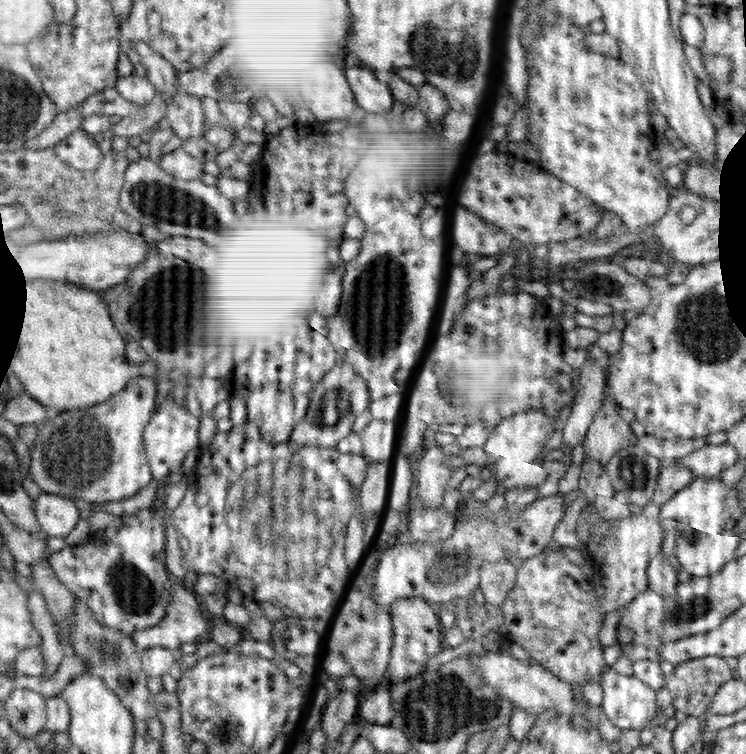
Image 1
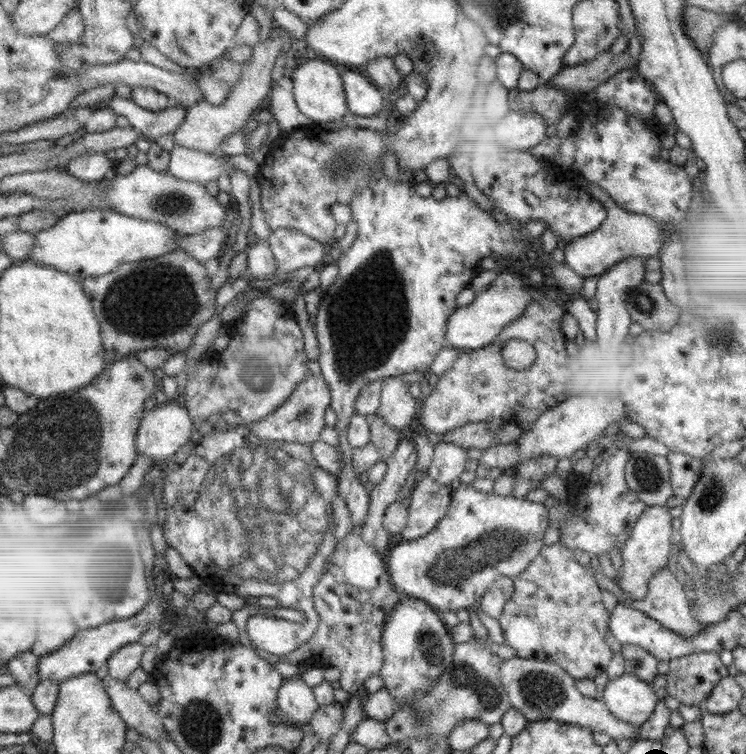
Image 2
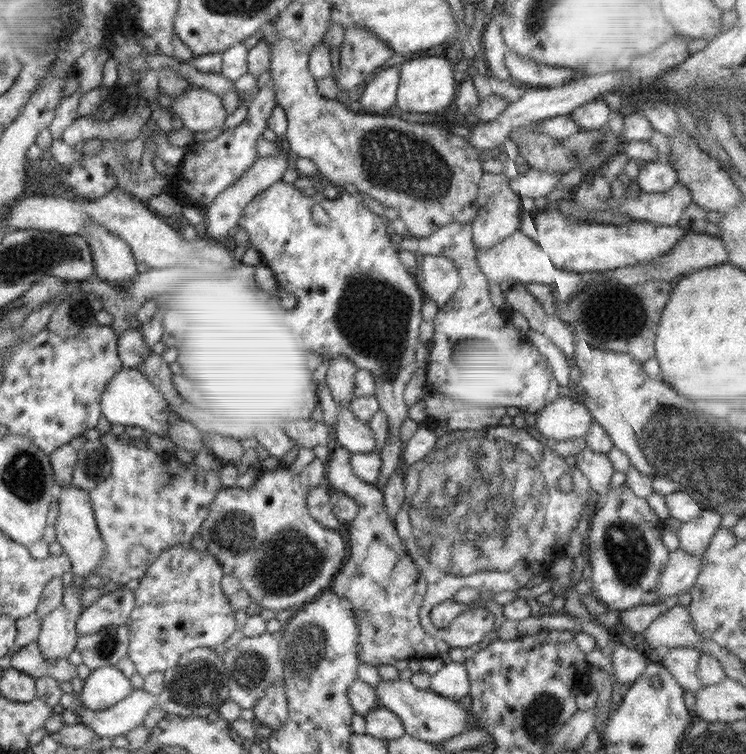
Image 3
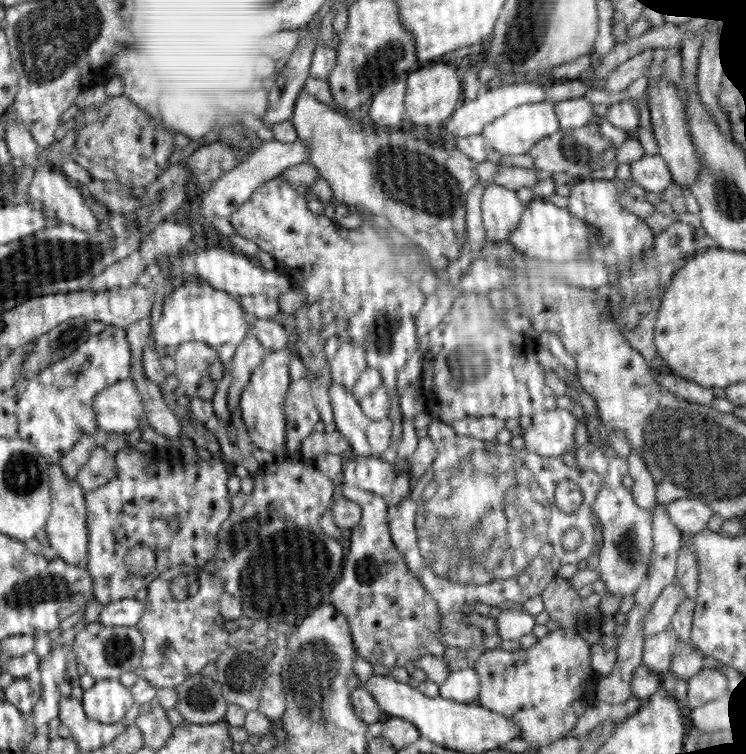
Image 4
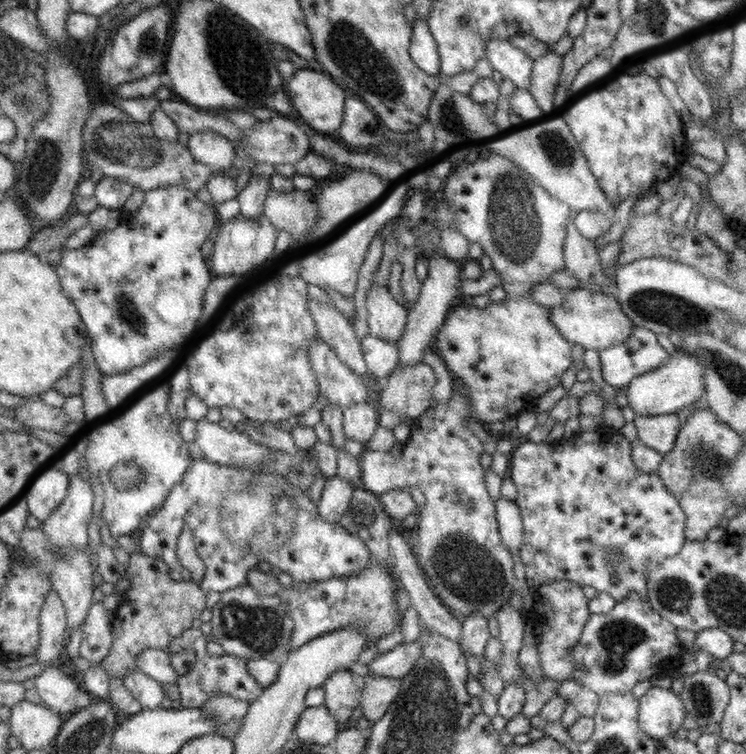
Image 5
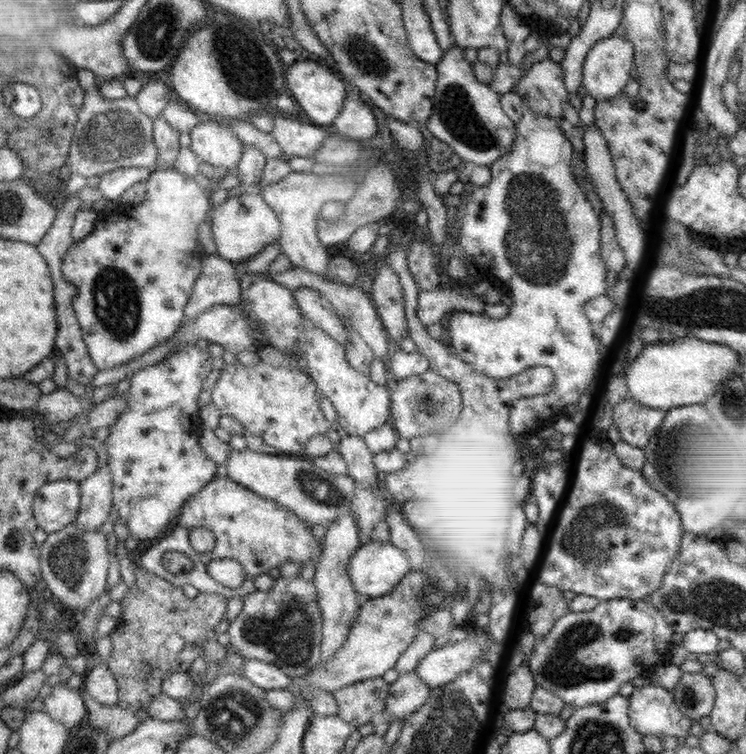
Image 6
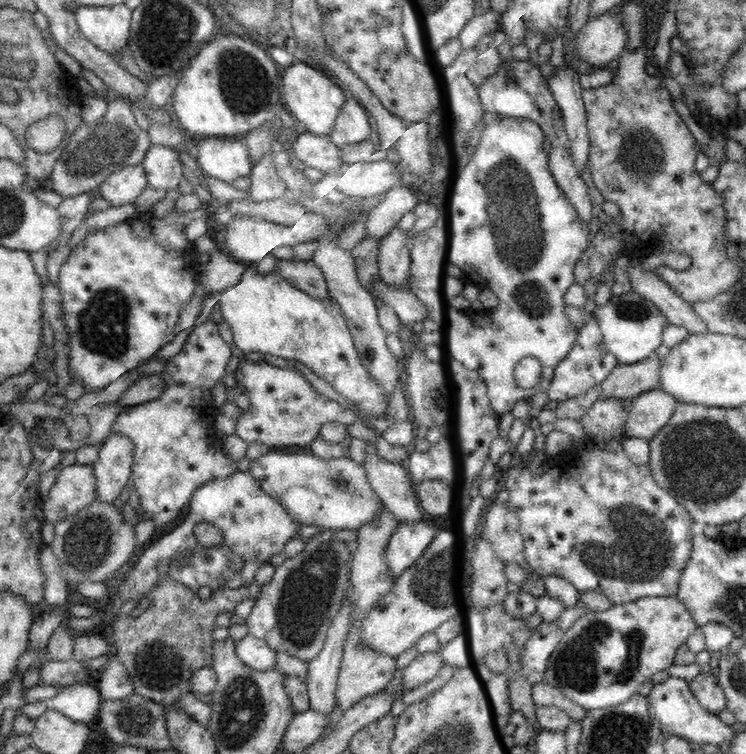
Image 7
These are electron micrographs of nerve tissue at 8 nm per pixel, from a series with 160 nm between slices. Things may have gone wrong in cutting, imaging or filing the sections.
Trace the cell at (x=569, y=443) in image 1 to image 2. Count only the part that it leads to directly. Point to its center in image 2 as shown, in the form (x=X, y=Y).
(x=613, y=320)

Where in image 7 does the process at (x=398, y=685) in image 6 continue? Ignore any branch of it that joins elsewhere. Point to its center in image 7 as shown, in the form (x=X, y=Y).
(x=426, y=666)

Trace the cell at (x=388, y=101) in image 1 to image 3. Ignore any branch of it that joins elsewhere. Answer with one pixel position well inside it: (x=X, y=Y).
(x=380, y=95)

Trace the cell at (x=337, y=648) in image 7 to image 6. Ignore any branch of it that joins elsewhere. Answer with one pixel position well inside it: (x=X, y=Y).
(x=339, y=604)

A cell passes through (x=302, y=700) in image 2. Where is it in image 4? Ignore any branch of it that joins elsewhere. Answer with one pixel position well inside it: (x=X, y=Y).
(x=463, y=686)

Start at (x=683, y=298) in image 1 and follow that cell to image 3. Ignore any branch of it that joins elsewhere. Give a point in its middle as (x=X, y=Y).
(x=51, y=391)

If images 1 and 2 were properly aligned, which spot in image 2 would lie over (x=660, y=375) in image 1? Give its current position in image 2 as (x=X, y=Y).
(x=676, y=381)

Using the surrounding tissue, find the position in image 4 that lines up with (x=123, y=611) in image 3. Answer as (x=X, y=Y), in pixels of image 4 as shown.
(x=128, y=620)

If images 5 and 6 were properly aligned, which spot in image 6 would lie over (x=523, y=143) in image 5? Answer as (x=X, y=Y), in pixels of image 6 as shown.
(x=547, y=160)

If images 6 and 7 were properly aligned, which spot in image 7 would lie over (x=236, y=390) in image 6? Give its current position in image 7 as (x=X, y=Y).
(x=248, y=381)

